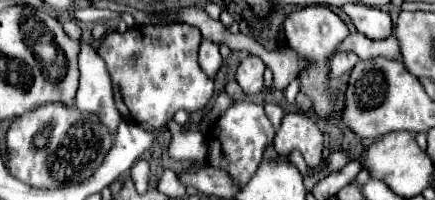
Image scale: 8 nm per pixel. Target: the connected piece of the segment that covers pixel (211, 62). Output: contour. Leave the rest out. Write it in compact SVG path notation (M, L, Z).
M202 39L202 45L200 45L200 67L208 77L214 77L218 73L218 69L222 67L222 57L220 57L218 45L208 39Z

